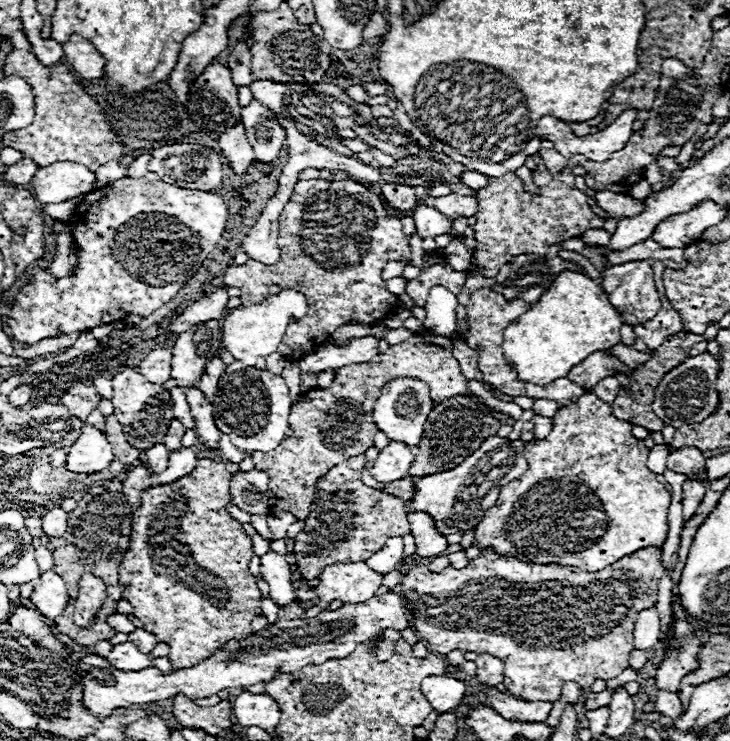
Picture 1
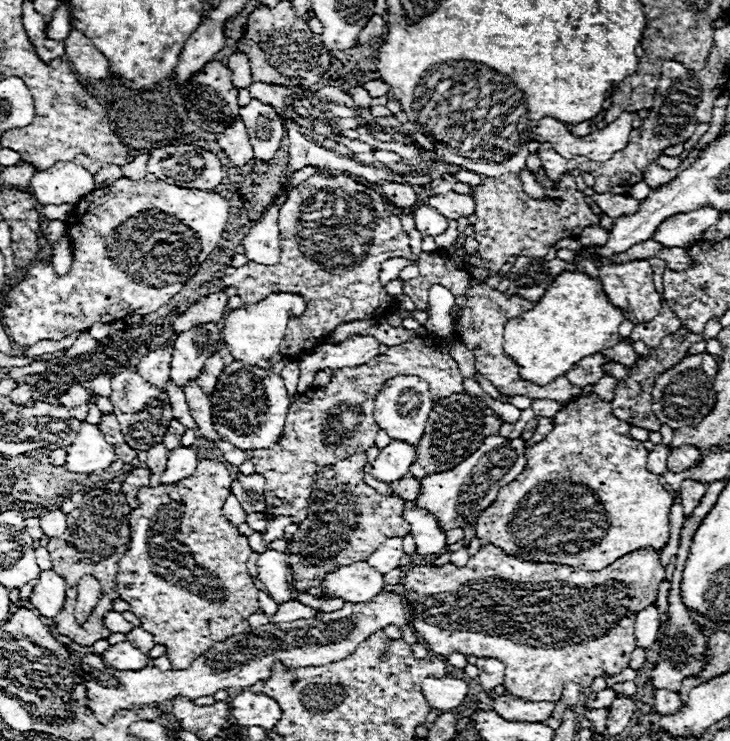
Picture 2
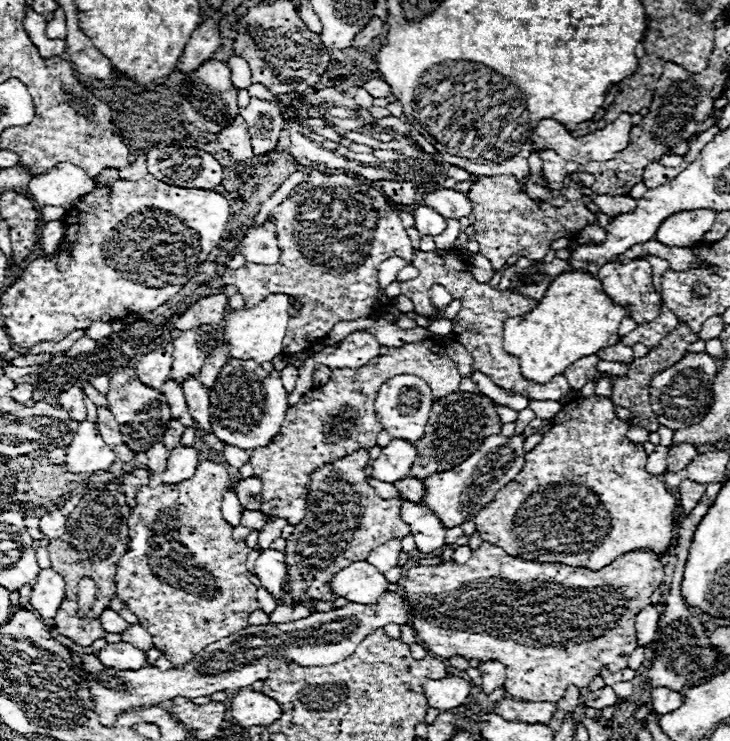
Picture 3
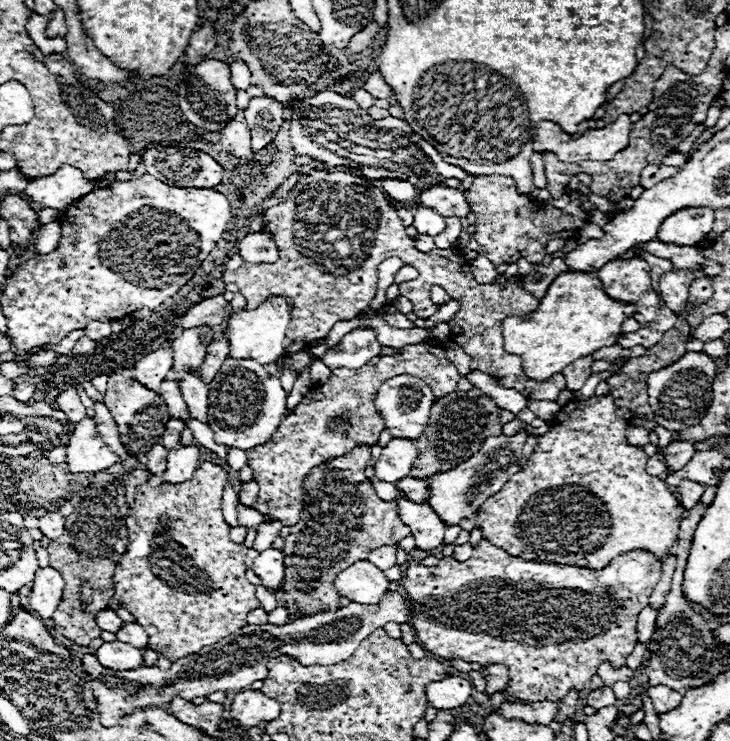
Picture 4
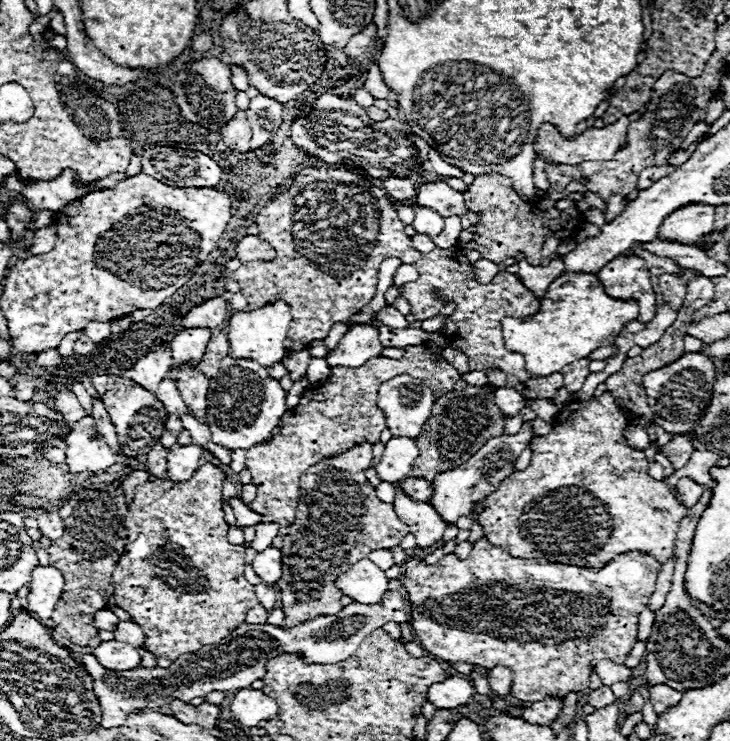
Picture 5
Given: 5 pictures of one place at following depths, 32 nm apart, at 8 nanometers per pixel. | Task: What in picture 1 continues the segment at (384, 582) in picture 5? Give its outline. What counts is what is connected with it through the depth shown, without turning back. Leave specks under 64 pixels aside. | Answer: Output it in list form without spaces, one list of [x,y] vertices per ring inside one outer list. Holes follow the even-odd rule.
[[[366,562],[336,564],[322,572],[316,594],[320,596],[320,606],[314,608],[314,614],[332,600],[342,600],[344,604],[358,604],[370,600],[382,586],[382,574],[368,568]]]

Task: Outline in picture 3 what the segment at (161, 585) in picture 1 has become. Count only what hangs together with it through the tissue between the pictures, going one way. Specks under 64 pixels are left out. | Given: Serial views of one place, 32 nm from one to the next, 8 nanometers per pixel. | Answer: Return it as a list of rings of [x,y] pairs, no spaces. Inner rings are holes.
[[[204,460],[196,474],[180,484],[160,484],[156,488],[140,486],[136,506],[128,514],[128,550],[116,568],[116,598],[136,614],[138,624],[152,636],[152,648],[158,648],[174,666],[200,654],[212,642],[218,642],[244,626],[248,614],[258,610],[256,586],[246,578],[246,556],[250,548],[232,538],[232,526],[222,518],[222,498],[230,486],[230,476],[222,464]]]

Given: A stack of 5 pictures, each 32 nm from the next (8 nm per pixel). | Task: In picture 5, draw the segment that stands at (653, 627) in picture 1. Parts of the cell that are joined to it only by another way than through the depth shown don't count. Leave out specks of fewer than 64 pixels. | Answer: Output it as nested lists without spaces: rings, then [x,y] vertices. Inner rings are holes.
[[[644,609],[638,616],[638,640],[646,642],[648,634],[651,634],[654,625],[654,612]]]

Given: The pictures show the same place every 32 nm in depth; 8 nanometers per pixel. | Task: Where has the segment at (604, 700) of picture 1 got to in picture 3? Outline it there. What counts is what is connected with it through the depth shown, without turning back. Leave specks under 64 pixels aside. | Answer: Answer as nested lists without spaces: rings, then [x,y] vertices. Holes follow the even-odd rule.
[[[604,686],[604,688],[600,688],[600,690],[596,690],[596,692],[590,692],[590,694],[586,696],[586,706],[596,708],[596,710],[602,710],[602,708],[606,708],[606,706],[614,706],[616,700],[618,700],[618,698],[616,698],[614,690],[612,690],[610,686]]]

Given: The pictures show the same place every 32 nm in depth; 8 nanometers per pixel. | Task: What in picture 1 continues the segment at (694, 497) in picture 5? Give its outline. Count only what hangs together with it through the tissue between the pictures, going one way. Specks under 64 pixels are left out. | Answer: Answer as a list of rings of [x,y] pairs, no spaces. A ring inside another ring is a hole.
[[[686,480],[686,482],[682,484],[684,520],[688,520],[688,518],[694,514],[696,506],[700,506],[700,502],[702,502],[702,498],[704,498],[706,490],[708,490],[708,488],[706,488],[706,484],[702,484],[702,482],[696,482],[696,480]]]

